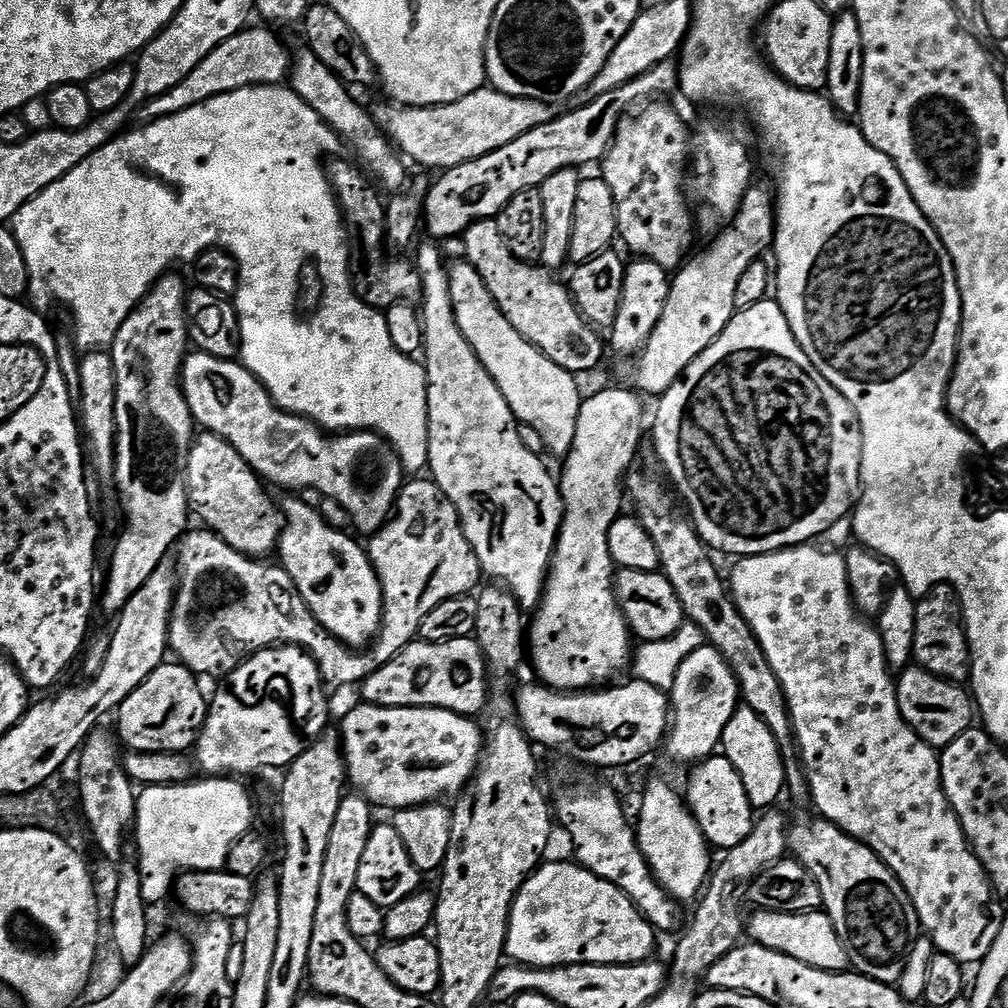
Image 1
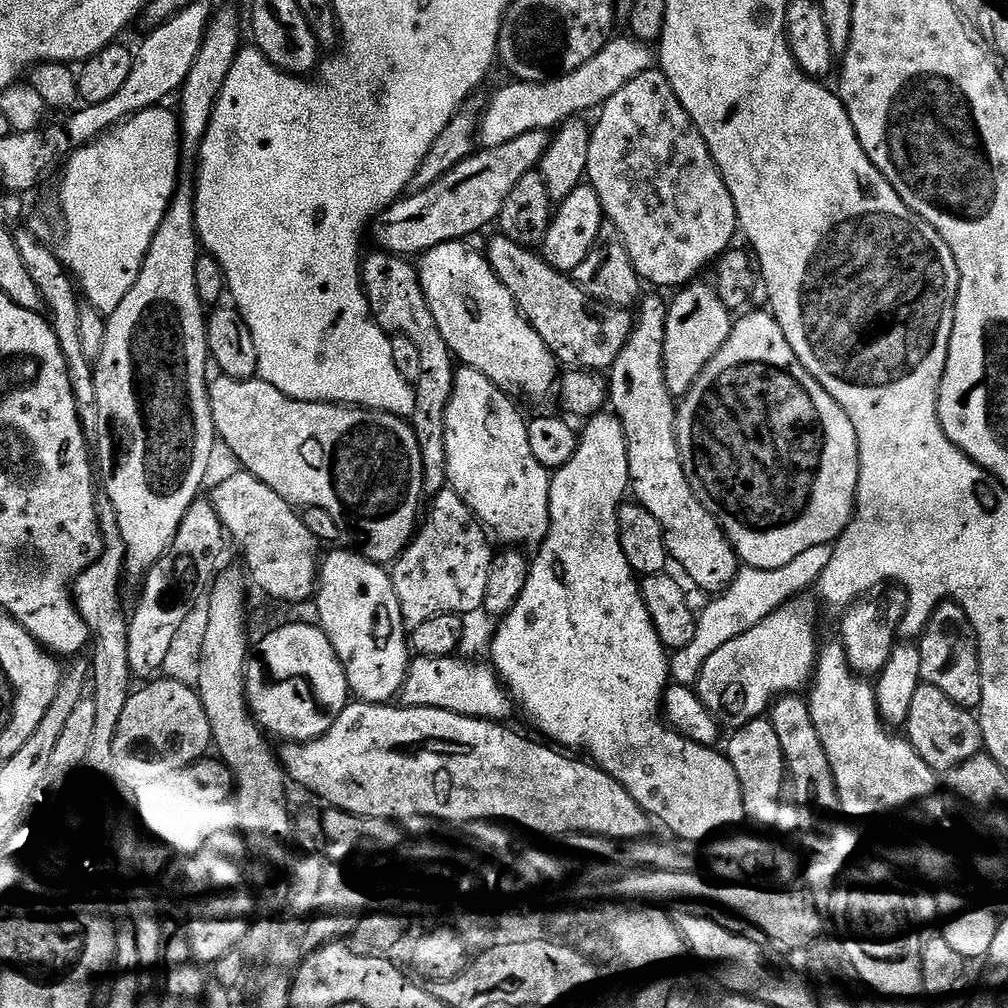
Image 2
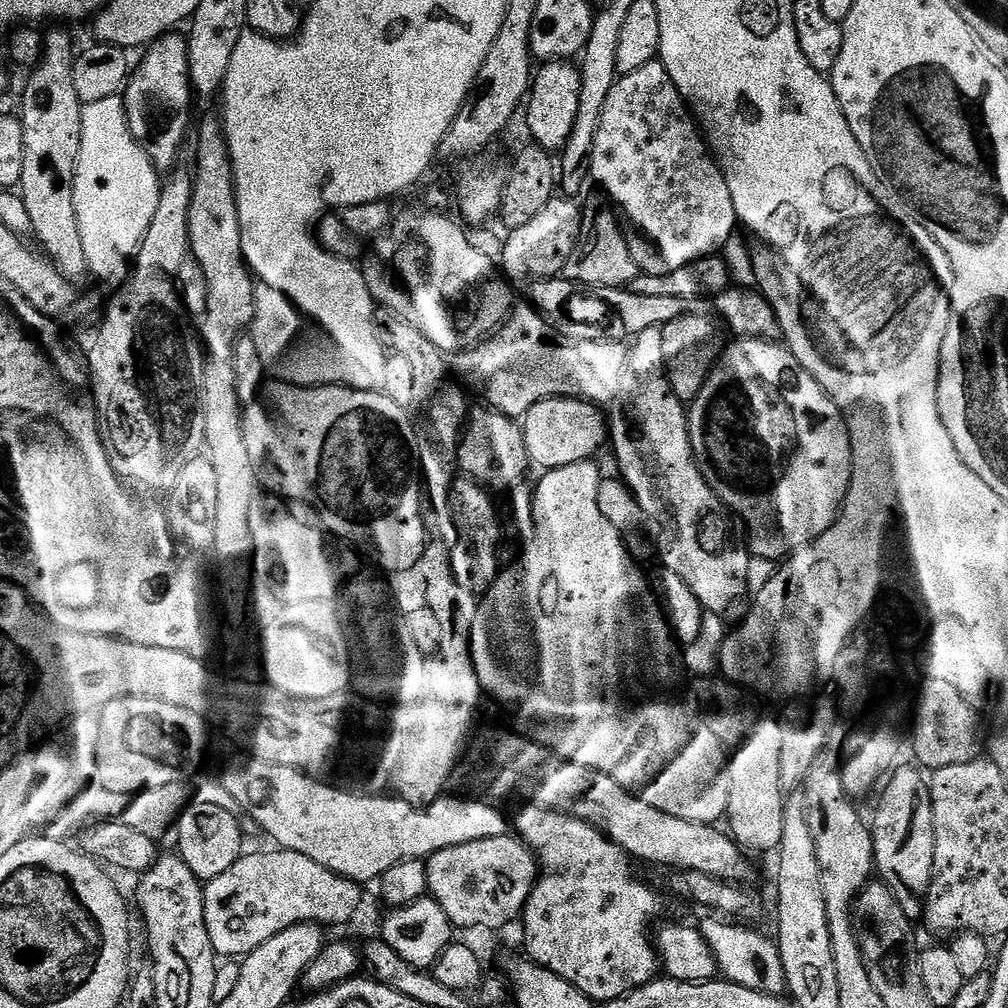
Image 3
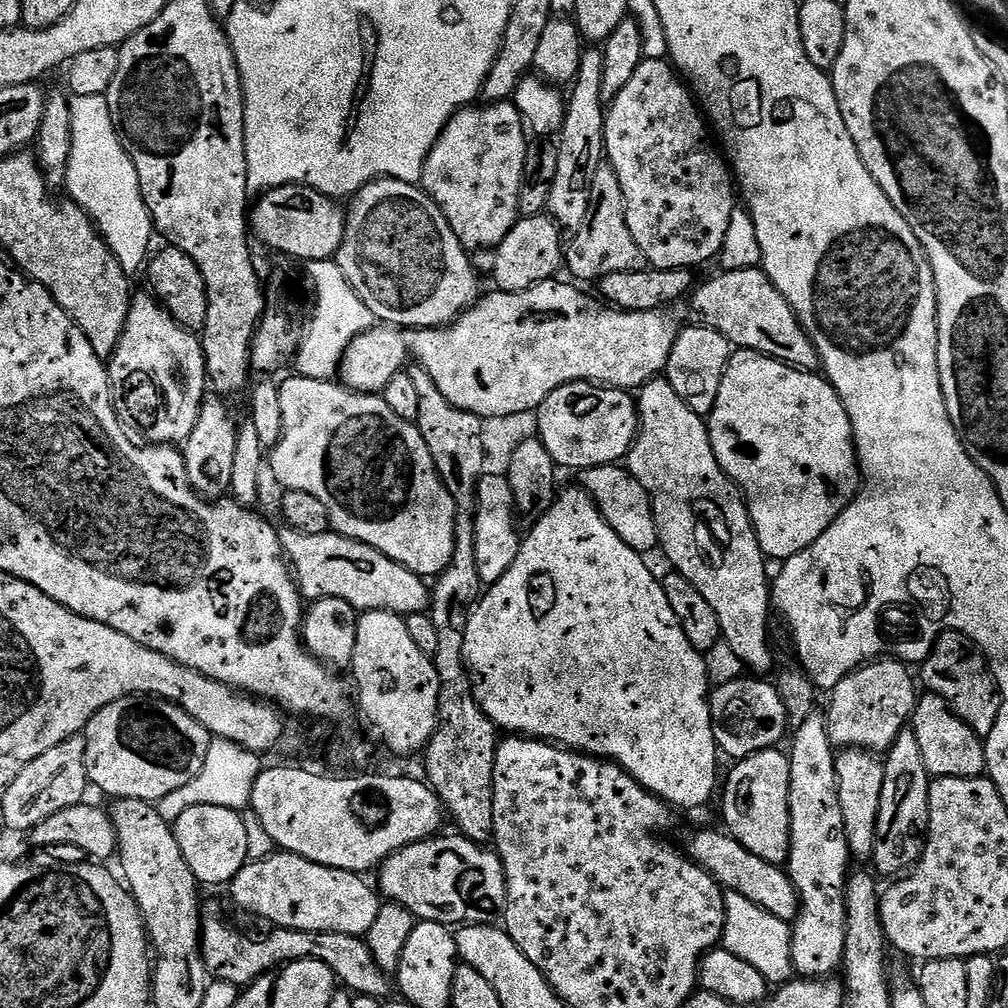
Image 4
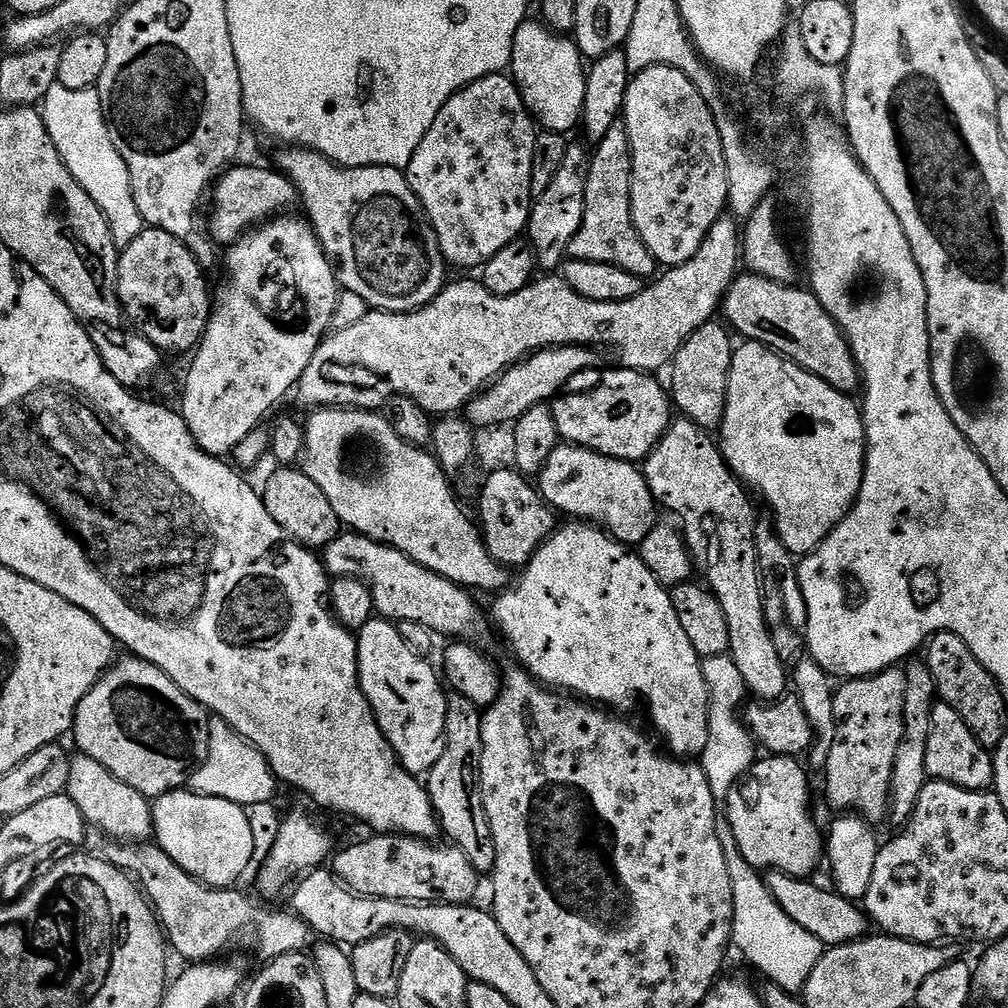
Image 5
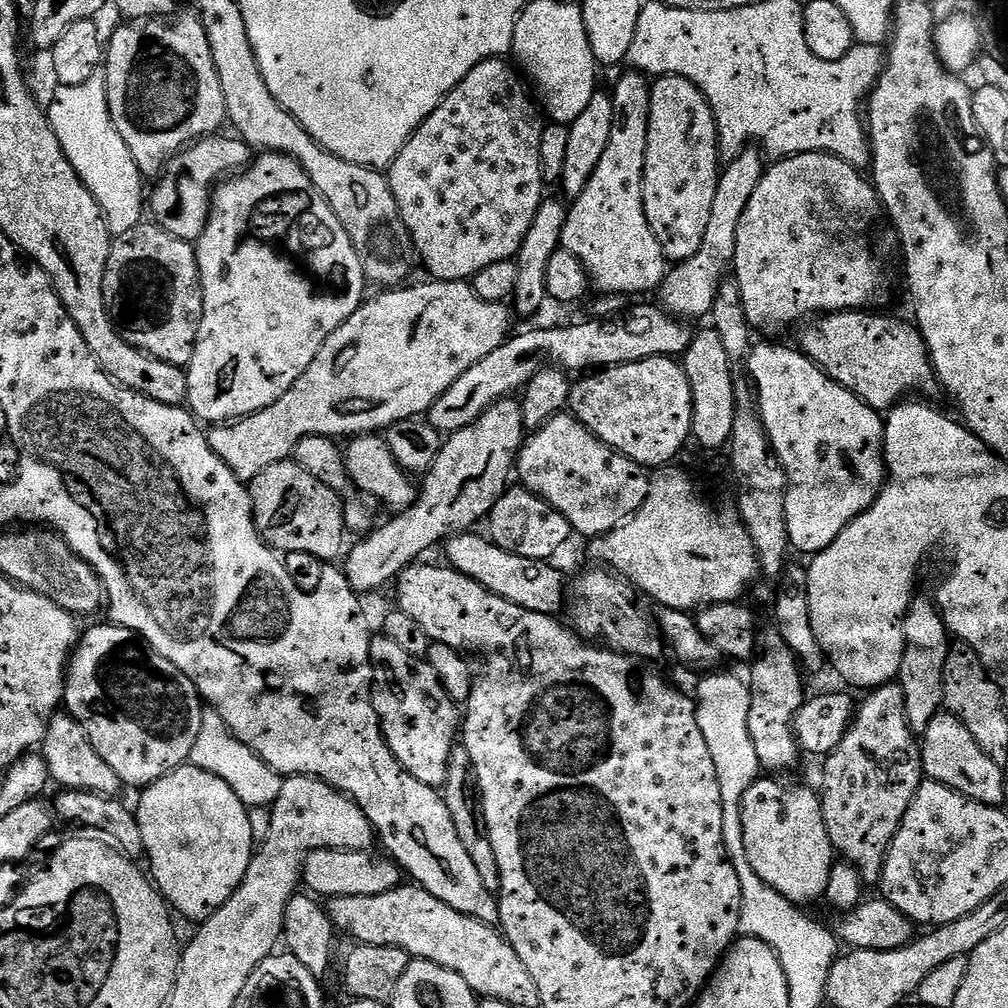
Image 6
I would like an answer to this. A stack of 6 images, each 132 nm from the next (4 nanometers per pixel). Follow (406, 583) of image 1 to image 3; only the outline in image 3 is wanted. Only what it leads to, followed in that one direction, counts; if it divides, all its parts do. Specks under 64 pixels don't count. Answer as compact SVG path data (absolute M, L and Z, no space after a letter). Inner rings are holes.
M471 478L457 479L454 485L454 511L460 526L460 545L452 555L452 565L460 585L477 594L487 592L502 571L500 512L492 496L489 489Z

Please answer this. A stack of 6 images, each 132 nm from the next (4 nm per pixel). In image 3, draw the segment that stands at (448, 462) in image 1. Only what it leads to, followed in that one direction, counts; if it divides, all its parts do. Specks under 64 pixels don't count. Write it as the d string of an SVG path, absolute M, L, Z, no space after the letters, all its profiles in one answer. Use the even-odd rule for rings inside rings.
M480 406L471 413L460 441L458 468L476 483L489 490L505 488L511 490L525 479L530 469L528 451L524 441L524 429L513 417L495 412L493 408Z

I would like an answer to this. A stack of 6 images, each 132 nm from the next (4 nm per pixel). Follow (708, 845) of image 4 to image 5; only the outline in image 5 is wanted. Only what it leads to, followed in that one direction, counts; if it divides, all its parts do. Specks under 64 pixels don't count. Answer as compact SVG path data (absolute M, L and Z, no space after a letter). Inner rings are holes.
M769 871L766 876L770 894L774 894L774 902L802 926L802 930L810 930L814 938L821 940L825 946L851 944L854 940L862 940L870 932L870 921L863 907L853 901L842 898L836 891L827 887L819 888L808 878L787 876L781 872Z

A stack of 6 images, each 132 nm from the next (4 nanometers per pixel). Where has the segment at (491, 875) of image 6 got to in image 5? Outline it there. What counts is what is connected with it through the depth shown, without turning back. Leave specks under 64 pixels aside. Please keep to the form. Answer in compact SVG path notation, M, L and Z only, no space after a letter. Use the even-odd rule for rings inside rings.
M452 692L448 696L448 705L446 706L446 730L444 731L444 753L442 758L438 758L438 762L432 769L426 773L426 787L428 790L428 797L432 799L432 809L436 811L436 819L440 822L440 831L446 837L449 836L451 843L458 850L462 850L462 854L466 854L466 858L470 858L470 866L474 866L474 870L481 874L491 874L496 870L496 847L494 846L494 838L490 830L490 822L486 818L486 810L482 802L482 794L480 793L480 751L482 750L482 712L477 708L474 702L470 702L470 698L466 698L462 694Z

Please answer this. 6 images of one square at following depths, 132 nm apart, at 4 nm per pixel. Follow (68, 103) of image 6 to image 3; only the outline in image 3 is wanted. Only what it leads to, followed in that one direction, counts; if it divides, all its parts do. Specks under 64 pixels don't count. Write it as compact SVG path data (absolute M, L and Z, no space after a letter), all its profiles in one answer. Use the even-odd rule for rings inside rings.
M120 96L102 98L102 102L84 105L82 114L82 150L78 154L76 181L74 182L74 210L78 214L78 231L82 233L82 247L86 250L88 271L93 277L105 280L111 286L119 286L128 279L130 261L144 237L150 218L160 197L161 177L152 165L147 150L132 136L124 113L124 101Z

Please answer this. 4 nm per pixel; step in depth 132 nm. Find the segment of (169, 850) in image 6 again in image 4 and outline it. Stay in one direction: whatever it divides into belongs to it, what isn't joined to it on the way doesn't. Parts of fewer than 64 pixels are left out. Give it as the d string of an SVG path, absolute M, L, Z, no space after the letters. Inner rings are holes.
M190 806L176 821L176 841L186 858L186 866L195 874L197 881L204 884L231 885L235 876L249 863L248 828L239 811L222 806Z

